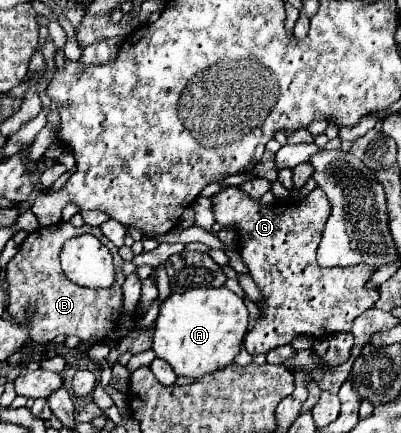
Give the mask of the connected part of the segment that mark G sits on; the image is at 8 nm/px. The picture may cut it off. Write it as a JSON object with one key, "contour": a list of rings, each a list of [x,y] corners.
{"contour":[[[238,186],[226,188],[212,200],[216,222],[234,228],[240,234],[242,260],[250,268],[250,276],[266,302],[266,312],[244,338],[244,346],[252,356],[290,344],[296,336],[322,339],[336,332],[350,332],[352,322],[374,308],[380,292],[366,286],[376,272],[374,266],[356,264],[348,268],[322,268],[316,262],[324,222],[330,216],[330,202],[320,188],[312,190],[302,204],[285,204],[285,208],[280,203],[263,206],[259,201],[250,200]]]}

